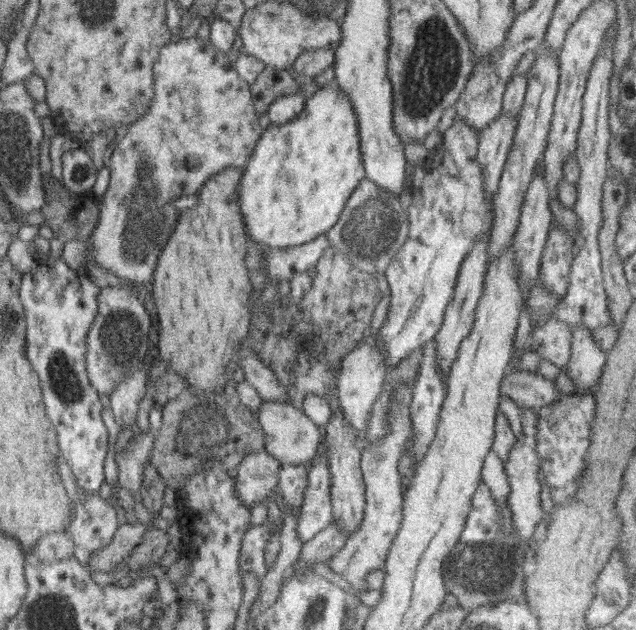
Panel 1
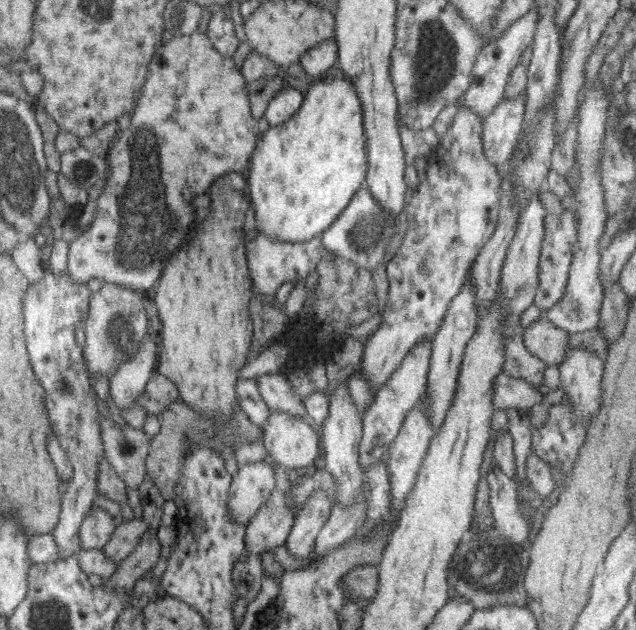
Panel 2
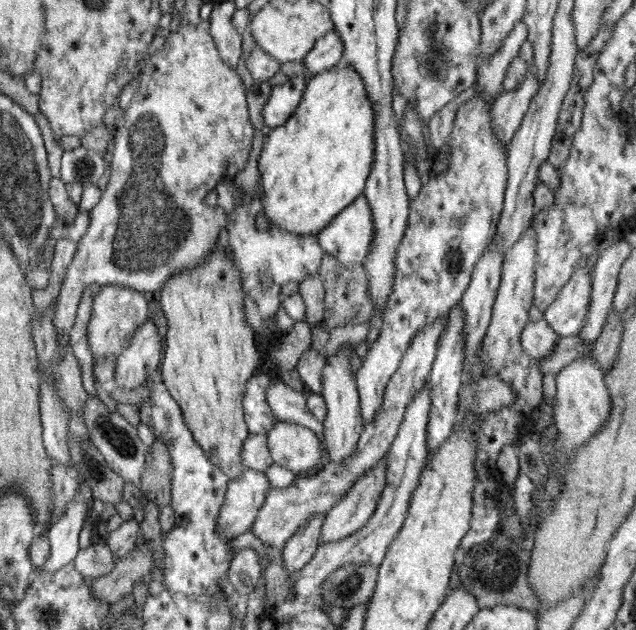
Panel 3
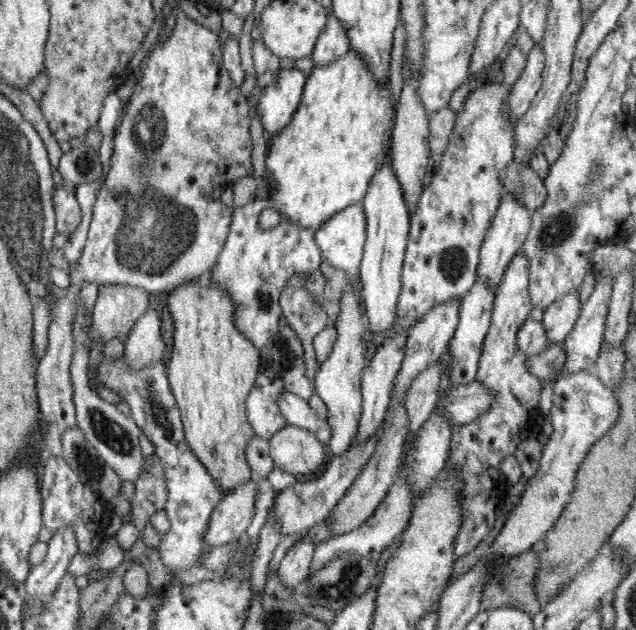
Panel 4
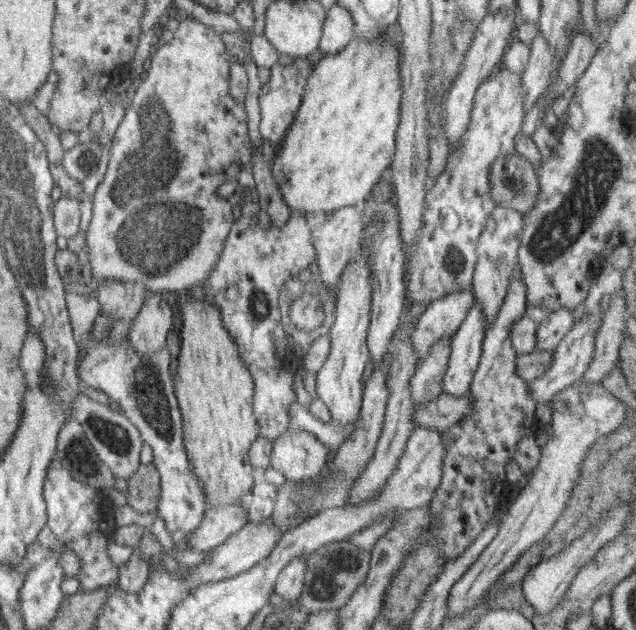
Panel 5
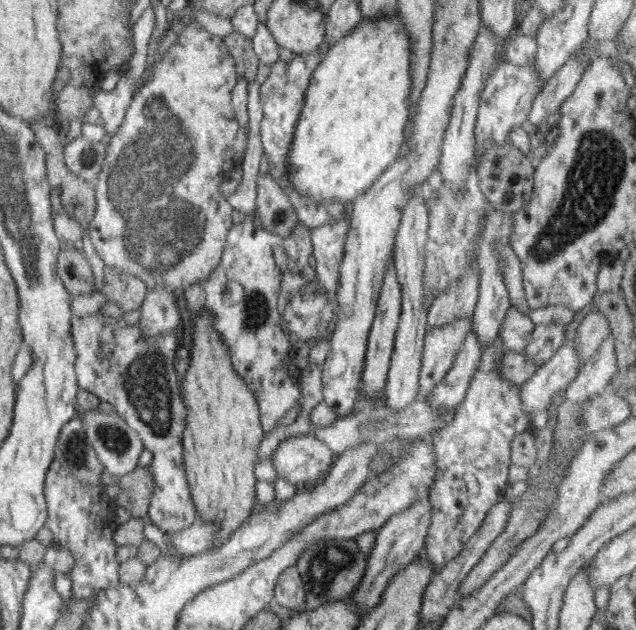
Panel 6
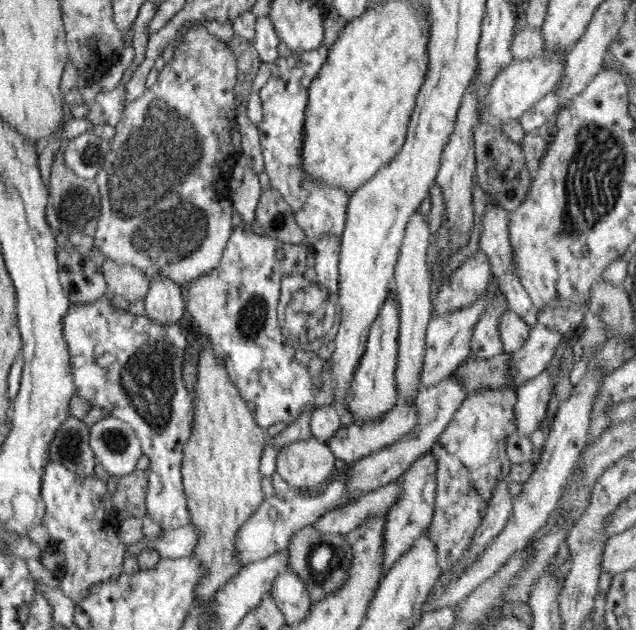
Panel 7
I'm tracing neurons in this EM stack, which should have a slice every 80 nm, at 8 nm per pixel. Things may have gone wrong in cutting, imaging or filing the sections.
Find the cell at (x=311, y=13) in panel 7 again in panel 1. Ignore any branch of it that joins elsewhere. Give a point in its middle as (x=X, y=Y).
(x=276, y=33)

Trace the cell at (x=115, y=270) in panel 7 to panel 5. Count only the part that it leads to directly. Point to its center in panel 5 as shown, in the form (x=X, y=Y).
(x=121, y=300)

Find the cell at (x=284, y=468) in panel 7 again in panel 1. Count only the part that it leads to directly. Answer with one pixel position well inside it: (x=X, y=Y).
(x=293, y=438)

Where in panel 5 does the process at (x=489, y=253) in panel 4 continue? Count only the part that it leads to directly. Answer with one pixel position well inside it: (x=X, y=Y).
(x=498, y=249)

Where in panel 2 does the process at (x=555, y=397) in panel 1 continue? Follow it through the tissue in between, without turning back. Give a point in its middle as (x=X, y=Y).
(x=509, y=392)

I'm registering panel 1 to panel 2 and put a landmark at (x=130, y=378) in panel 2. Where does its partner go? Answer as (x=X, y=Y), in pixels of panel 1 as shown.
(x=130, y=378)

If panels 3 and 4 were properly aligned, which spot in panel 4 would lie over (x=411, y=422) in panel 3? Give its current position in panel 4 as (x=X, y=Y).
(x=411, y=422)

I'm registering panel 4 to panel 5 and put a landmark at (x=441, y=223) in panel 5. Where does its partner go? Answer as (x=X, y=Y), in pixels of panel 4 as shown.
(x=441, y=223)

